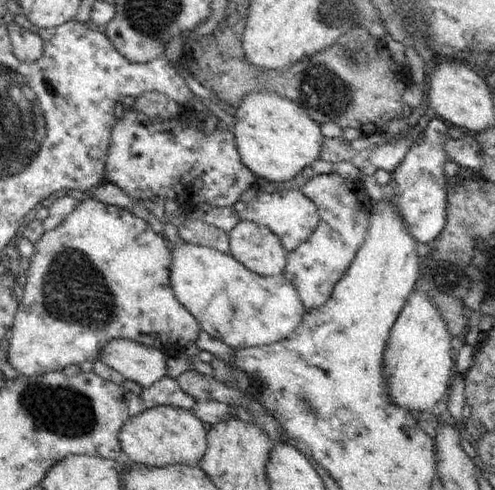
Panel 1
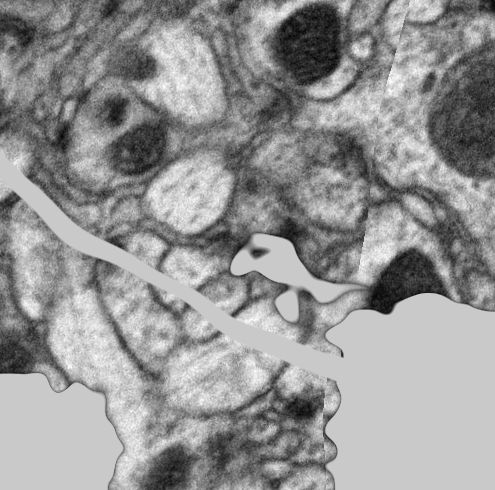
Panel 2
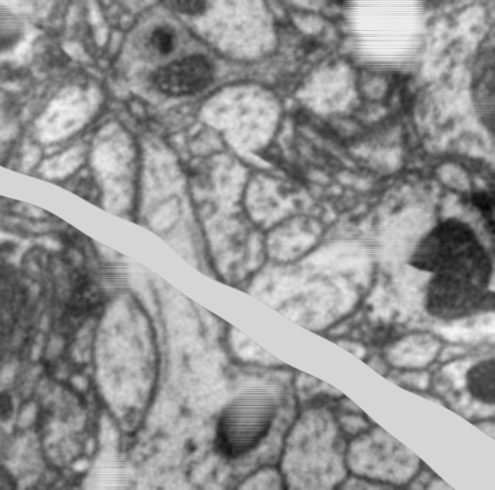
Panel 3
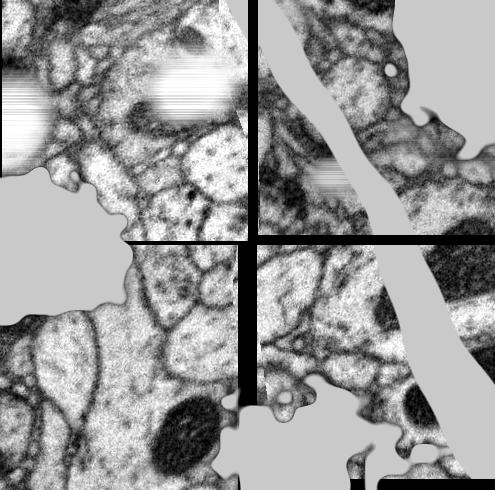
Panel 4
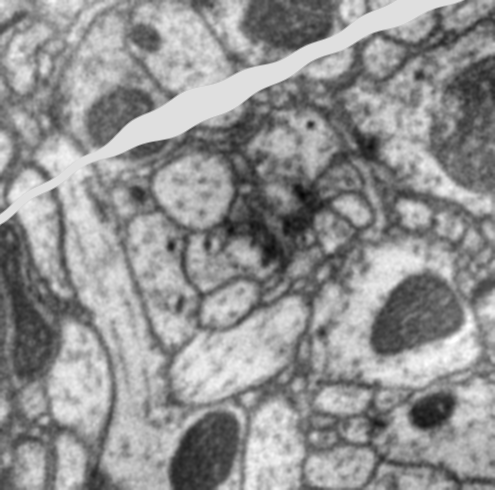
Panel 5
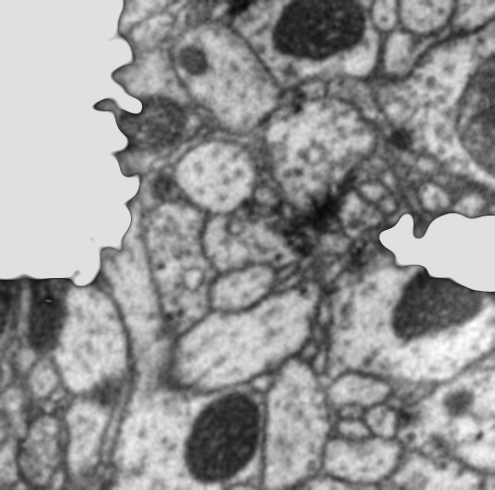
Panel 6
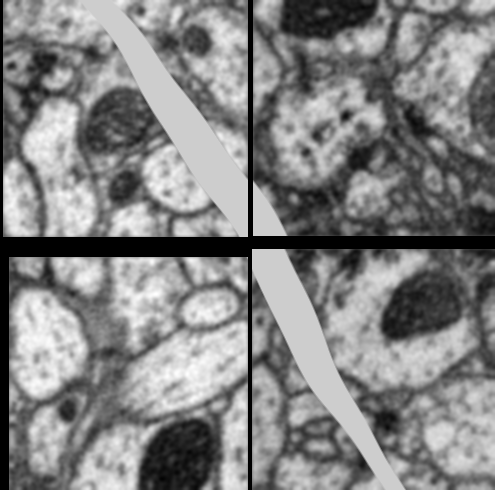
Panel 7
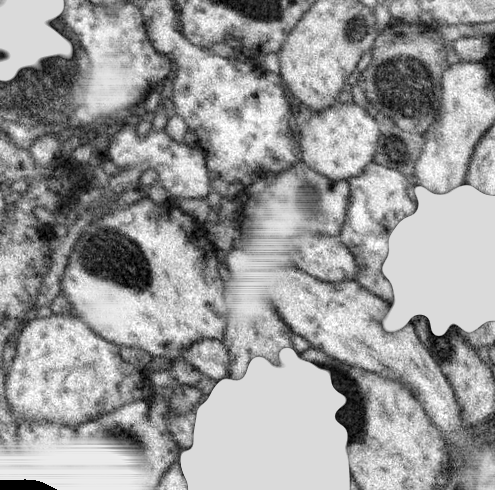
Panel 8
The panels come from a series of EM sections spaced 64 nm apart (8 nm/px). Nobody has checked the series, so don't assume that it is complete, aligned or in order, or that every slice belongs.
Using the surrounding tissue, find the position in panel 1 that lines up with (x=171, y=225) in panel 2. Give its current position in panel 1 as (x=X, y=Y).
(x=299, y=169)

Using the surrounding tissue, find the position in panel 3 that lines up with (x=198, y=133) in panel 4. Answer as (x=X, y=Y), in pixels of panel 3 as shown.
(x=206, y=95)

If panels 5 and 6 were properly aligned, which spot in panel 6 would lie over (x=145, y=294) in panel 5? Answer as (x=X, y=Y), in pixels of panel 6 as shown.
(x=164, y=270)

